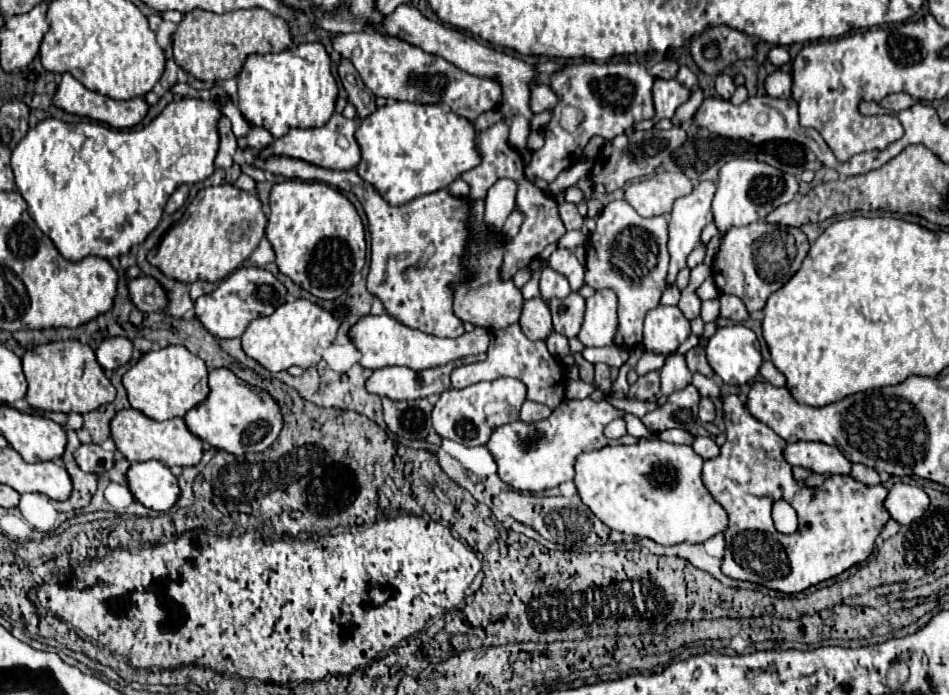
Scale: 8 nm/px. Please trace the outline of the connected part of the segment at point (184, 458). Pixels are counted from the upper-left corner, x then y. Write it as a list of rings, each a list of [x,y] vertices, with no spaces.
[[[123,409],[115,413],[115,419],[111,419],[111,437],[117,445],[117,451],[129,463],[157,459],[167,467],[173,467],[173,465],[191,467],[191,465],[197,465],[203,455],[201,441],[195,435],[191,435],[185,421],[179,417],[169,421],[153,421],[135,409]]]

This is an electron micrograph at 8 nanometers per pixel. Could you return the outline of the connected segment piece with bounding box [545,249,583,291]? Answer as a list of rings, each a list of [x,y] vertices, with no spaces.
[[[557,249],[545,263],[547,263],[547,267],[565,275],[569,279],[569,285],[573,291],[577,291],[583,285],[583,265],[579,263],[579,259],[575,257],[573,251]]]

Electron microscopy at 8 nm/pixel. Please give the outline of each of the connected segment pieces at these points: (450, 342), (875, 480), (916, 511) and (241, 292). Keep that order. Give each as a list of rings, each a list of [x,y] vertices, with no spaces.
[[[387,313],[377,315],[377,317],[375,315],[361,317],[349,329],[349,339],[359,349],[359,353],[361,353],[359,363],[365,369],[381,369],[381,367],[389,367],[389,365],[401,365],[401,367],[409,367],[413,371],[421,371],[421,369],[445,365],[449,361],[455,361],[455,359],[461,359],[467,355],[485,353],[487,345],[489,345],[489,335],[487,335],[487,329],[483,329],[483,327],[475,327],[471,333],[463,333],[461,337],[455,337],[455,339],[441,339],[435,335],[421,333],[417,329],[409,329]]]
[[[853,465],[853,471],[851,471],[851,477],[857,479],[859,483],[865,483],[865,485],[879,485],[879,473],[871,467],[865,467],[865,465]]]
[[[895,483],[885,499],[885,507],[897,523],[909,525],[915,519],[923,517],[923,511],[929,507],[929,495],[919,487]]]
[[[239,267],[229,277],[225,277],[213,293],[203,295],[195,301],[195,313],[201,325],[211,335],[219,339],[233,339],[241,337],[241,333],[253,319],[271,315],[283,303],[287,303],[287,289],[269,271],[259,267]]]

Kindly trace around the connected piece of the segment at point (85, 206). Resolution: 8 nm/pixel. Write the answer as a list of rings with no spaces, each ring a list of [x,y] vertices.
[[[185,97],[169,103],[149,125],[129,131],[115,131],[93,121],[65,123],[49,117],[29,129],[13,149],[11,167],[17,191],[27,201],[27,211],[37,227],[51,237],[57,251],[67,261],[77,263],[89,255],[105,259],[123,255],[131,249],[131,245],[143,243],[157,227],[169,195],[179,185],[199,183],[213,175],[215,155],[219,149],[217,123],[221,119],[223,103],[225,101],[219,97],[213,101]]]

